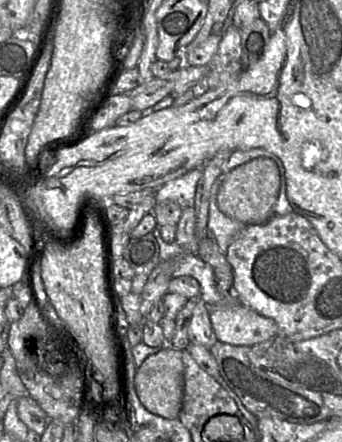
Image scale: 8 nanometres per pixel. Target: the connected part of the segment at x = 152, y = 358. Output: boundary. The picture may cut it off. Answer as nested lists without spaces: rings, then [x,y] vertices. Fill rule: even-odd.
[[[166,343],[166,346],[163,347],[163,349],[148,356],[142,363],[141,367],[136,371],[135,389],[139,400],[149,412],[165,419],[178,418],[182,407],[184,393],[184,364],[182,355],[183,351],[172,348],[168,343]]]

